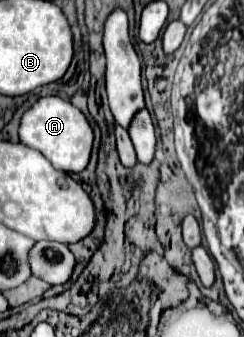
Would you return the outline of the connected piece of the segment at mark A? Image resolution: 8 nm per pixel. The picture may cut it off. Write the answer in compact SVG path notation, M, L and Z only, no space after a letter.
M45 96L37 100L21 118L19 138L29 148L39 150L57 170L65 170L69 174L79 174L87 168L91 150L93 150L93 128L85 114L75 108L69 100L61 96Z

